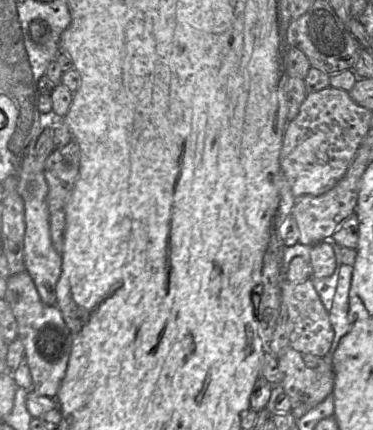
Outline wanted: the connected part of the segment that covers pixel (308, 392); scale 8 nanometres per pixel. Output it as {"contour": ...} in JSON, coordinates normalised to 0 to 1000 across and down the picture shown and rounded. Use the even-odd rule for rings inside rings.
{"contour":[[[777,805],[761,812],[753,823],[745,823],[743,835],[759,867],[759,884],[751,895],[777,928],[783,951],[788,942],[823,942],[839,949],[869,933],[879,919],[893,916],[898,893],[893,856],[874,863],[845,863],[826,856],[812,840],[810,823]]]}

